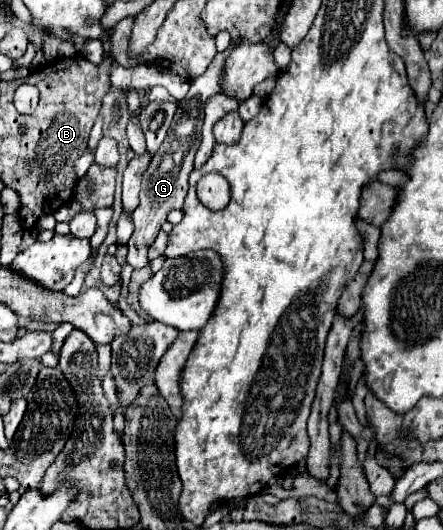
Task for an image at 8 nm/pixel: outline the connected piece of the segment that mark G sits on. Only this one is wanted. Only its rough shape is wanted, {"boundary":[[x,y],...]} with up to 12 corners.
{"boundary":[[218,53],[178,103],[172,127],[142,177],[126,261],[148,247],[188,193],[204,105],[220,93]]}

